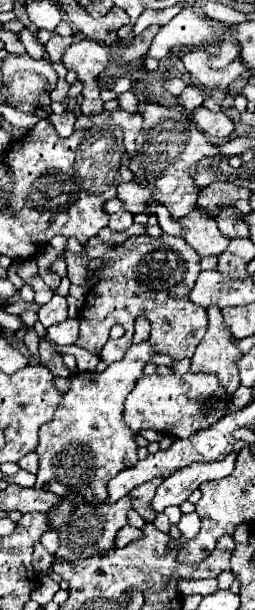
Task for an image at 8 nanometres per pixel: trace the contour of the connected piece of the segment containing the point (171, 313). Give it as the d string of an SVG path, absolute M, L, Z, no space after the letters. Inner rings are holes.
M128 237L124 245L110 249L104 257L104 265L96 269L98 281L86 295L78 315L80 337L76 345L90 353L100 353L112 325L122 325L132 337L134 319L144 315L152 325L150 343L158 355L170 355L172 359L192 357L208 323L206 311L188 299L190 287L194 287L198 275L200 257L182 237Z

